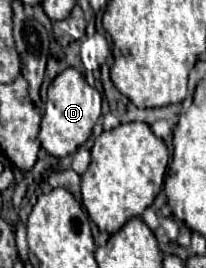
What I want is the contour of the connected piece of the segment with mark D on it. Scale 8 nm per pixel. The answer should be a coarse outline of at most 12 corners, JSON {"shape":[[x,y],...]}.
{"shape":[[75,68],[53,80],[39,142],[73,154],[101,116],[101,94]]}

